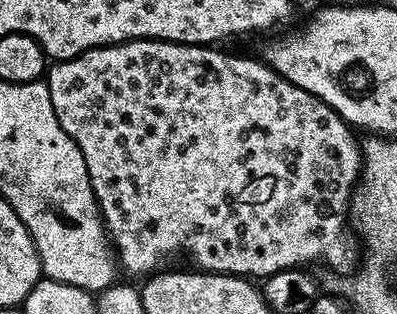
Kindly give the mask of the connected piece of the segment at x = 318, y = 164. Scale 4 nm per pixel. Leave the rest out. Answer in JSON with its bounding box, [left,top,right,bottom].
[45,39,361,277]

